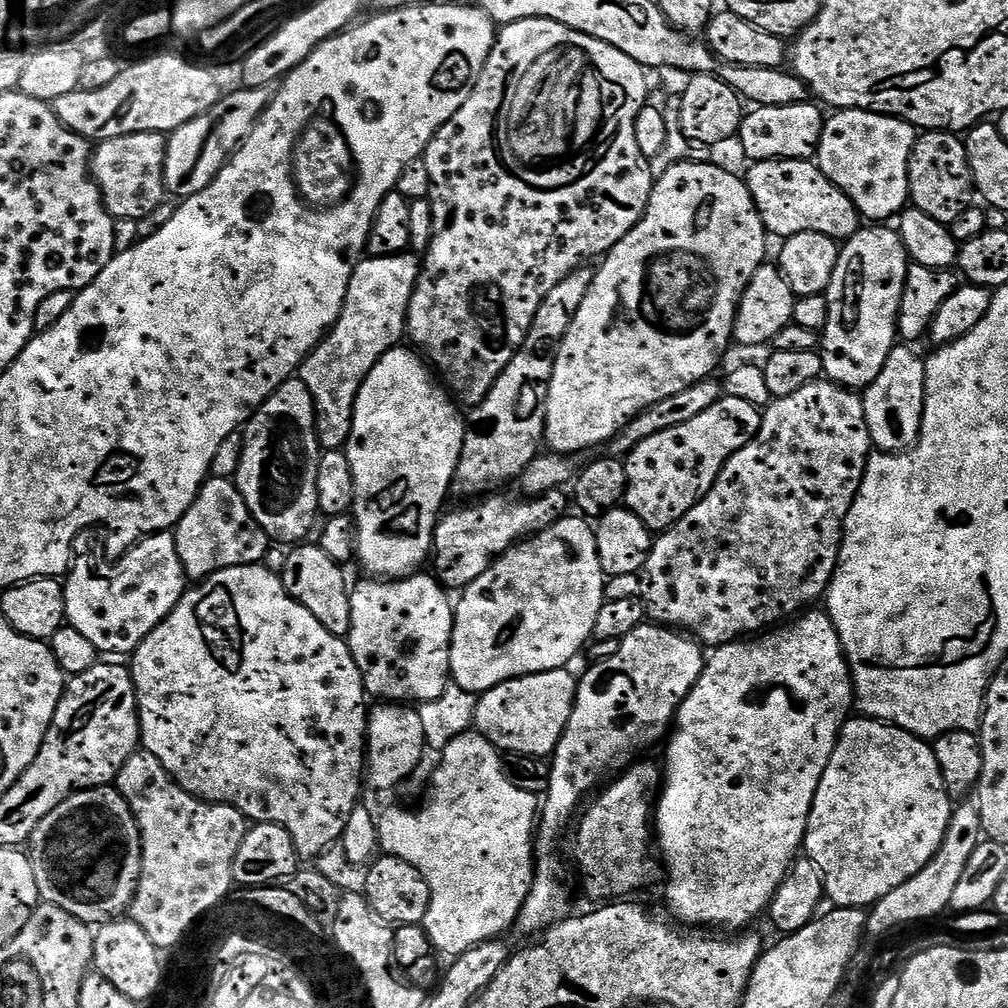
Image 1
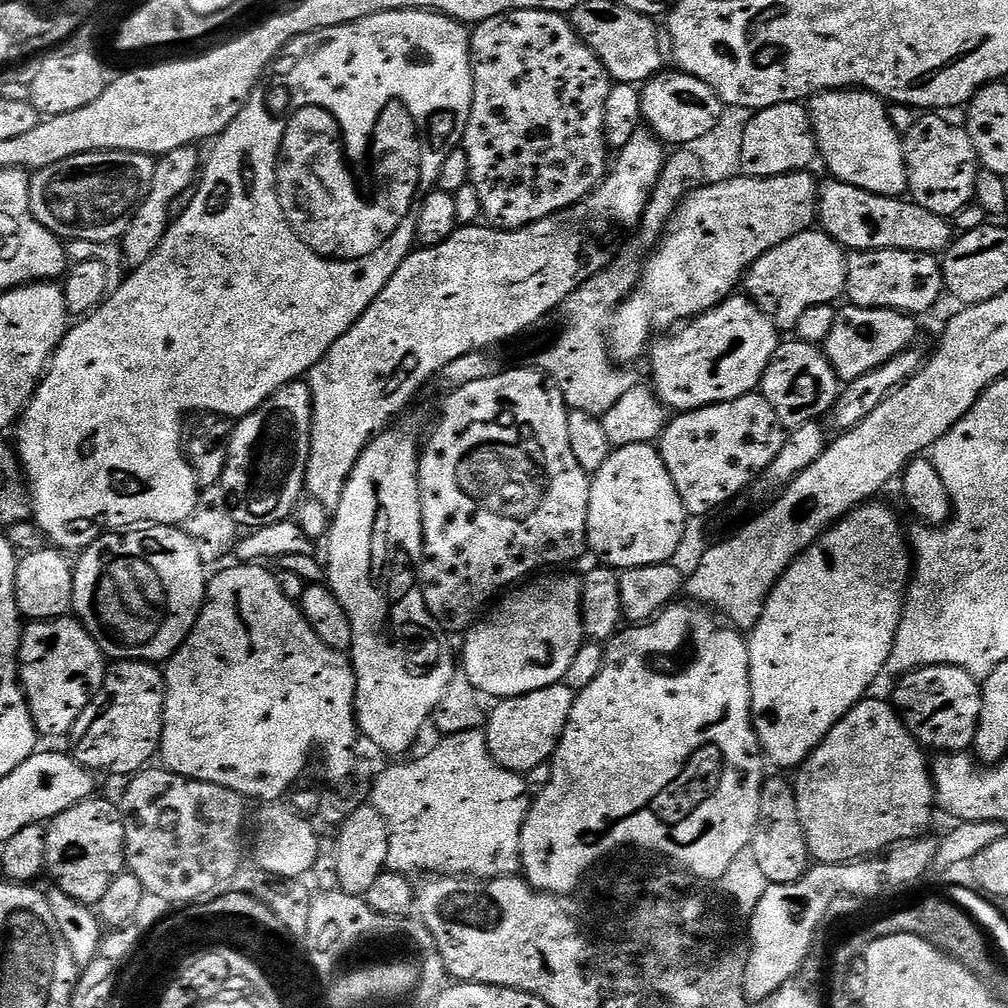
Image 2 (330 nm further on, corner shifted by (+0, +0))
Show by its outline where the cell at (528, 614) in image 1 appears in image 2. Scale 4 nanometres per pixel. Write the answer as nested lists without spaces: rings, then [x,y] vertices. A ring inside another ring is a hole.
[[[556,574],[541,575],[536,578],[541,580],[517,587],[513,596],[505,595],[463,637],[462,671],[485,697],[509,700],[561,683],[574,654],[586,643],[580,613],[581,577],[552,575]]]

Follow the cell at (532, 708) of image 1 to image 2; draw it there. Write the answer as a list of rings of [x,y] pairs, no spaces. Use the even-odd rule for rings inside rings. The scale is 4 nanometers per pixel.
[[[561,682],[525,696],[499,701],[495,705],[497,708],[493,712],[491,709],[486,716],[488,749],[492,757],[506,770],[521,774],[534,770],[534,766],[549,763],[556,755],[556,747],[566,730],[576,697],[577,693]]]

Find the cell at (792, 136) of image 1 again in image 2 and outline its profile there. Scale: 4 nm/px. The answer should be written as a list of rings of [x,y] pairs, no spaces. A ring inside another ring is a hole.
[[[803,103],[761,108],[753,115],[742,137],[741,173],[767,178],[803,172],[817,156],[816,133],[812,130],[811,115]]]

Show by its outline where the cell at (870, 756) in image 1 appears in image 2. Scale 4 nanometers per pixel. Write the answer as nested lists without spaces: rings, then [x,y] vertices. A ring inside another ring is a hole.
[[[865,698],[847,712],[839,722],[837,722],[830,734],[817,748],[811,756],[800,765],[798,775],[795,777],[794,787],[796,790],[796,801],[798,802],[798,814],[802,818],[802,826],[806,834],[808,851],[813,861],[822,864],[850,864],[854,860],[871,858],[885,850],[904,843],[905,840],[915,840],[923,837],[928,828],[928,823],[932,820],[932,808],[934,812],[934,789],[932,787],[932,774],[930,771],[930,760],[926,755],[925,749],[917,744],[912,733],[909,732],[903,720],[900,719],[899,712],[891,703],[884,700],[872,700]]]

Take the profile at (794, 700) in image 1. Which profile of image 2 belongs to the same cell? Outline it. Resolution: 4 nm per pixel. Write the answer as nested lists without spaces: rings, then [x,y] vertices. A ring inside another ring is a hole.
[[[880,502],[861,504],[837,520],[796,558],[774,586],[762,618],[747,637],[752,725],[765,757],[780,768],[799,769],[832,727],[869,695],[868,687],[888,667],[904,613],[914,553],[895,510],[876,503]]]

